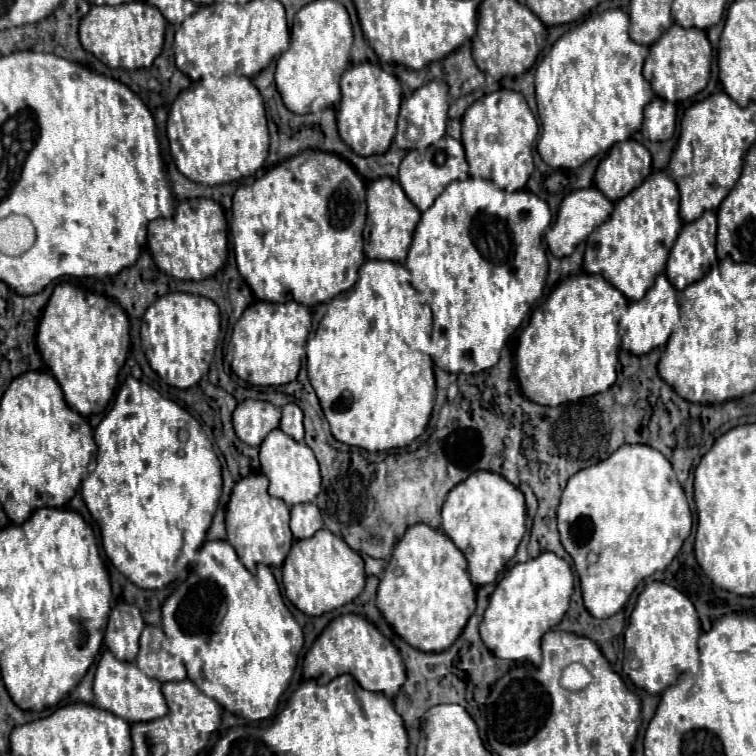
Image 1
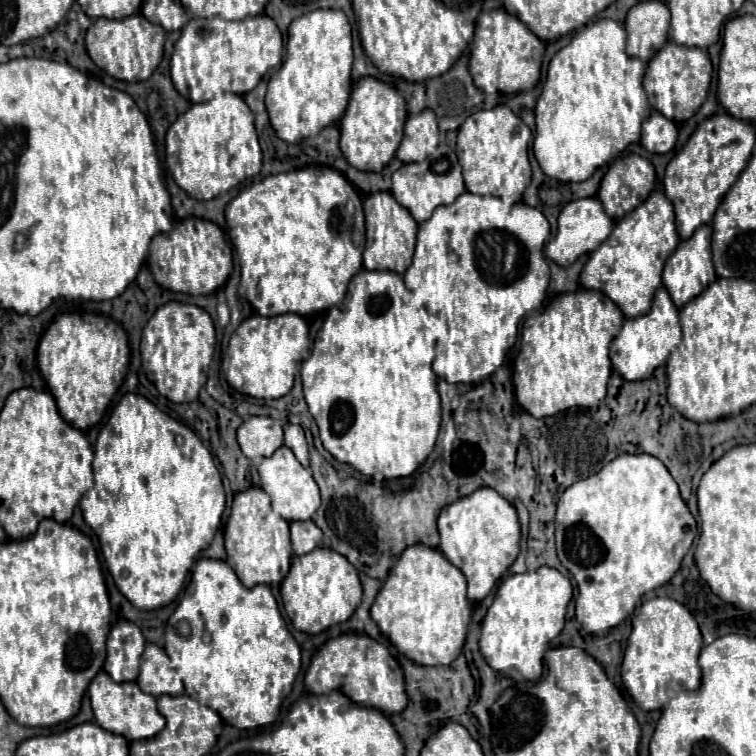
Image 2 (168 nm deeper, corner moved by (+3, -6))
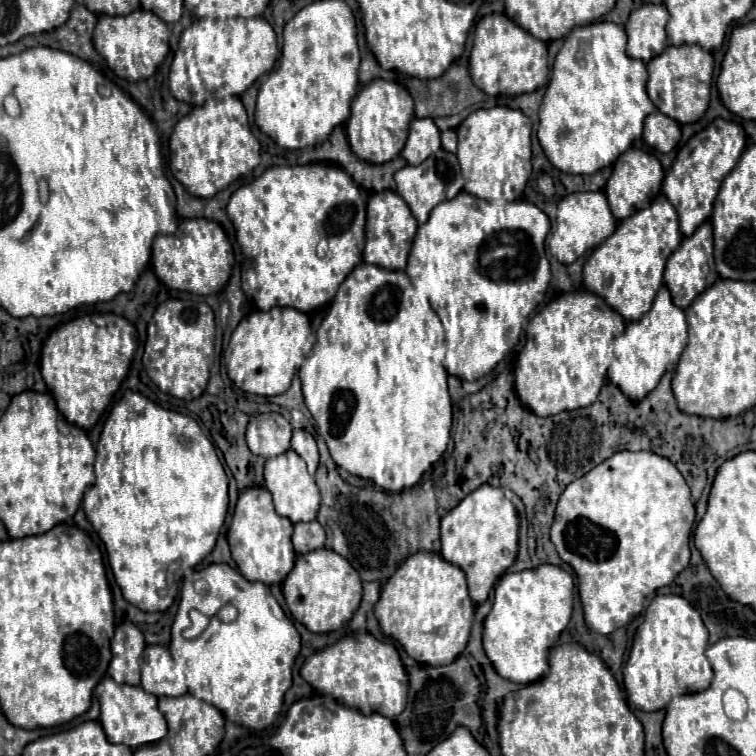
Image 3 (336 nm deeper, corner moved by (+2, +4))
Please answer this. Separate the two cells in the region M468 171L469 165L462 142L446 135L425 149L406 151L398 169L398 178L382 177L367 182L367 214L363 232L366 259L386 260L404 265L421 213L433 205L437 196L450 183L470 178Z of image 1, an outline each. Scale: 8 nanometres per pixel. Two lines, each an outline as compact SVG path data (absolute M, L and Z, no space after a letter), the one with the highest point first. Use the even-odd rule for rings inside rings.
M446 135L425 149L406 151L406 155L401 160L396 179L403 188L405 195L413 201L413 204L422 213L433 205L437 196L442 194L450 183L470 178L468 171L469 165L467 165L462 142Z
M382 177L367 182L366 223L363 240L366 259L386 260L404 265L412 244L413 233L420 222L421 211L403 192L397 179Z

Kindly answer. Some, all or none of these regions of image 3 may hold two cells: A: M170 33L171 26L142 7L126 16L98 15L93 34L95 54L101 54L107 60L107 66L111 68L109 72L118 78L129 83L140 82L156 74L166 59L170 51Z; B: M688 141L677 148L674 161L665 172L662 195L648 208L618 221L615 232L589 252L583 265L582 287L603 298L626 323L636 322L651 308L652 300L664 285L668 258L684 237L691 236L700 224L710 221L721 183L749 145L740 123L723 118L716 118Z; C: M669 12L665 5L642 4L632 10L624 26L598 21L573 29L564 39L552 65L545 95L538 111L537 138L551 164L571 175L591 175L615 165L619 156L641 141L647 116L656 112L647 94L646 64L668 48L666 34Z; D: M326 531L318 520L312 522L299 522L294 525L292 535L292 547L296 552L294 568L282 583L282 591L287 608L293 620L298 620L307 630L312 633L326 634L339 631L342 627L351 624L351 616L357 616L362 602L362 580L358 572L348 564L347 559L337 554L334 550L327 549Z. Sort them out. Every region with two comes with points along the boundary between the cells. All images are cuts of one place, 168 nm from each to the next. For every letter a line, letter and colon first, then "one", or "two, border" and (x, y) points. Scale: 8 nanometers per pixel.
A: one
B: two, border (661, 195), (676, 212), (678, 229), (683, 237)
C: two, border (624, 26), (627, 36), (625, 52), (632, 58), (640, 59), (645, 64)
D: two, border (324, 546), (305, 554), (296, 555)

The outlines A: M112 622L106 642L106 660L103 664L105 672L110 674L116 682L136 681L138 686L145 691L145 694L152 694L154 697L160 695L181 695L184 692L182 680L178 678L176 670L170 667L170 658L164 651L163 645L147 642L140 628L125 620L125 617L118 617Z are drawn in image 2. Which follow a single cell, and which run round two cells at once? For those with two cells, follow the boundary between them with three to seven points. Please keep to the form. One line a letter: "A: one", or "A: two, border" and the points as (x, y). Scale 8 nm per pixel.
A: two, border (147, 642), (138, 660), (138, 674), (135, 680)

